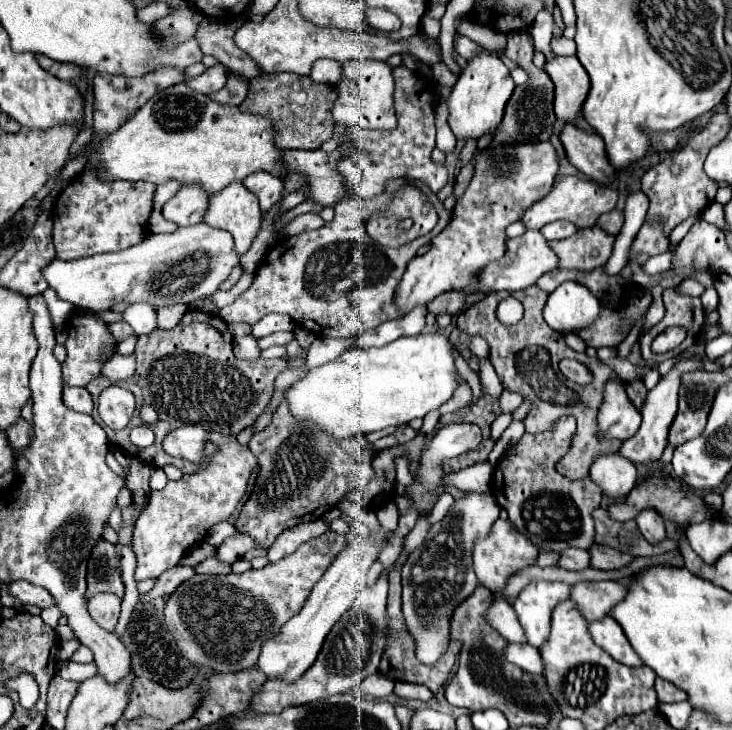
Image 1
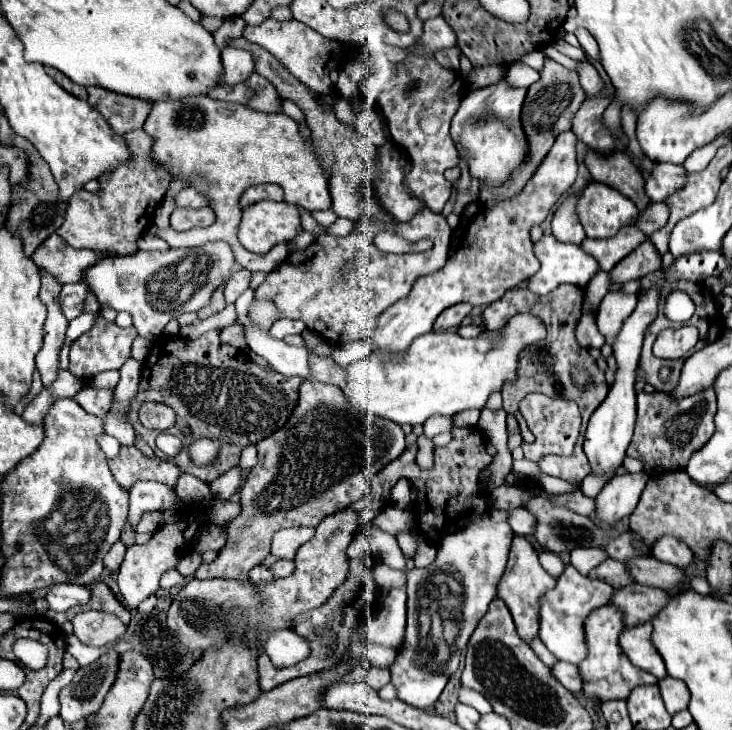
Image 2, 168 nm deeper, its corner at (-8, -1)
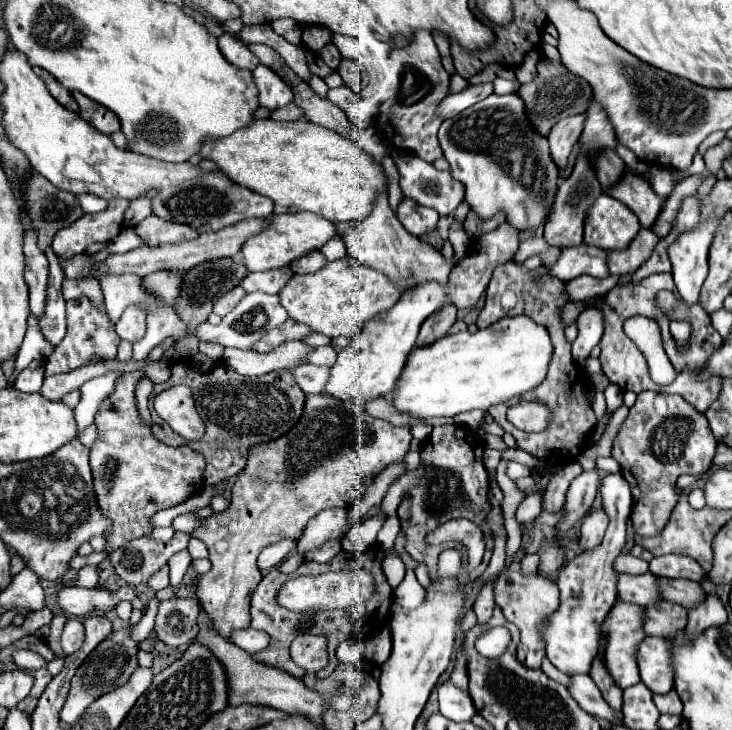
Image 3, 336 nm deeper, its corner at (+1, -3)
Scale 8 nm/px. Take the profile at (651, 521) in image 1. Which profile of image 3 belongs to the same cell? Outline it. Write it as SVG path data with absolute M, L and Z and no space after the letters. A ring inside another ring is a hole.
M667 554L667 556L653 558L649 566L651 566L651 572L659 578L669 576L669 578L687 578L687 580L697 580L697 582L707 578L699 562L681 554Z

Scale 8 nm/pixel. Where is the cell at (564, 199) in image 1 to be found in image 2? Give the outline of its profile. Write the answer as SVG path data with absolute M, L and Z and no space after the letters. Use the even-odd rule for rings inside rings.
M590 182L578 198L576 212L578 212L580 224L584 226L588 238L608 238L608 236L614 236L622 226L632 224L636 220L638 208L636 208L636 204L632 204L632 200L628 200L624 194L610 188L608 184Z

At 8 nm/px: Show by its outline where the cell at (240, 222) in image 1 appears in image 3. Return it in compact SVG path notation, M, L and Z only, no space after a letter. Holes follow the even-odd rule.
M299 212L299 214L281 214L281 216L269 216L269 228L259 232L255 238L249 238L241 250L245 258L245 266L249 272L265 272L289 266L293 260L299 260L303 256L309 256L311 252L321 250L331 238L341 236L333 222L327 222L325 218L319 218L311 212Z

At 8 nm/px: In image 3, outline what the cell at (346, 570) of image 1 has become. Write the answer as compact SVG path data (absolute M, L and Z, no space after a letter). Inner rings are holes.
M243 628L243 630L233 630L231 632L231 638L229 638L235 646L251 652L251 654L257 654L261 652L263 648L269 646L269 636L265 632L259 632L259 630L253 630L253 628Z

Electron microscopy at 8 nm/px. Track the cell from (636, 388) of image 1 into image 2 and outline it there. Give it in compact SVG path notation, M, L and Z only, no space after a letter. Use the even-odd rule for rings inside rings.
M714 386L688 398L682 398L678 402L664 392L648 393L642 390L638 392L636 430L626 454L642 460L646 464L646 472L650 466L650 470L654 472L650 476L658 476L660 472L666 470L682 470L692 452L704 446L704 442L714 434L714 414L716 414Z

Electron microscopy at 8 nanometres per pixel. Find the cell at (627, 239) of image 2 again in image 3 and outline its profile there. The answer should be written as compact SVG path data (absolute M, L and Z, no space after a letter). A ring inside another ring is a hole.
M641 230L627 250L609 250L607 264L611 274L615 276L633 274L647 260L647 256L651 256L651 250L659 240L661 238L653 230Z

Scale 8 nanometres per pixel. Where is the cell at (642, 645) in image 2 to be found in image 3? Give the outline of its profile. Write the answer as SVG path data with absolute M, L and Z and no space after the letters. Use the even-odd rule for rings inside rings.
M647 636L637 652L641 682L653 694L667 694L675 688L673 680L673 646L667 638Z

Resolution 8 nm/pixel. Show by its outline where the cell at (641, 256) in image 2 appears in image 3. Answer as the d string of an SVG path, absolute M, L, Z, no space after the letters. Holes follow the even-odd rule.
M579 276L571 282L565 282L565 294L569 302L587 302L591 298L605 296L617 284L617 276L611 278L593 278L593 276Z

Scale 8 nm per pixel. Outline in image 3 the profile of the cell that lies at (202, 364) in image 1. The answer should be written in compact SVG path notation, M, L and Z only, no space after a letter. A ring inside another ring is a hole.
M183 360L183 362L175 362L175 364L173 364L173 376L171 376L171 380L169 380L169 382L164 382L163 384L154 384L153 396L151 395L151 397L149 397L149 405L148 405L150 414L152 417L152 432L153 432L153 434L155 434L155 438L157 438L157 440L161 440L161 442L165 442L165 444L167 444L167 446L185 446L185 444L187 444L187 446L189 446L189 448L193 448L193 450L197 450L197 452L201 452L201 454L203 454L203 456L205 456L205 460L207 460L207 468L205 468L205 484L217 484L217 482L221 482L221 480L227 480L227 478L231 478L231 476L237 476L237 474L239 474L239 472L241 472L241 470L243 470L243 468L245 468L245 464L247 464L247 450L249 450L249 448L251 448L251 446L255 446L255 444L263 444L263 442L271 442L271 440L275 440L275 438L279 438L279 436L283 436L283 434L287 434L287 432L289 432L289 430L291 430L291 428L293 428L293 426L295 426L295 424L297 424L297 422L299 422L299 418L301 418L301 414L303 414L303 406L305 406L305 392L303 392L303 390L299 390L299 386L297 386L297 384L295 384L295 380L293 380L293 374L291 374L291 372L289 372L289 370L279 370L279 372L269 372L269 374L263 374L263 376L257 376L257 378L247 378L247 376L241 376L241 374L237 374L237 372L235 372L235 370L233 370L233 368L231 368L231 366L229 366L229 364L225 364L225 362L219 362L219 364L217 364L217 366L215 366L215 368L213 368L213 370L209 370L209 372L199 372L199 370L197 370L197 368L195 368L195 366L193 366L193 364L191 364L191 362L189 362L189 360ZM177 384L187 384L187 386L191 386L191 390L193 390L193 392L195 392L195 404L197 404L197 412L199 412L199 414L201 414L201 418L203 418L203 422L205 422L205 436L203 436L203 438L201 438L201 440L199 440L199 444L187 444L187 442L185 442L185 440L179 440L179 436L177 436L177 434L175 434L175 432L173 432L173 430L171 430L171 428L169 428L169 424L165 424L165 422L163 422L163 420L161 420L161 418L158 416L158 414L154 410L153 401L154 401L155 397L162 391L164 391L168 388L171 388L173 386L177 386Z

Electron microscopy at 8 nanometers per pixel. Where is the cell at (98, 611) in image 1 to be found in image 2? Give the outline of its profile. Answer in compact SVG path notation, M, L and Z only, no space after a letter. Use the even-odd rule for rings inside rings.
M88 610L78 614L74 620L74 634L80 638L82 644L88 646L104 646L108 642L120 640L126 634L126 624L118 620L116 614Z

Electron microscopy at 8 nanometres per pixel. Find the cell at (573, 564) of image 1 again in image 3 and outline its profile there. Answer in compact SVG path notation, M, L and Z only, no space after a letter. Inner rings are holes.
M647 572L641 576L631 576L631 574L619 574L619 600L623 602L633 602L639 606L651 606L651 602L663 600L659 594L659 586L655 586L657 576Z

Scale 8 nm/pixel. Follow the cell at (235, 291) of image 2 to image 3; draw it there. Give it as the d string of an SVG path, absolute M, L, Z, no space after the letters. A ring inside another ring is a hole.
M237 286L233 292L227 292L223 298L219 298L219 300L215 302L213 312L219 314L219 316L229 314L229 312L239 304L239 298L243 298L243 294L245 294L245 290L243 290L241 286Z

